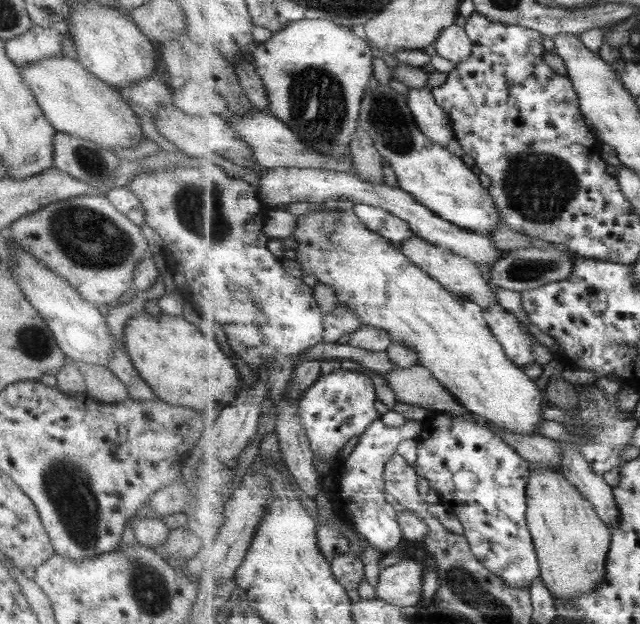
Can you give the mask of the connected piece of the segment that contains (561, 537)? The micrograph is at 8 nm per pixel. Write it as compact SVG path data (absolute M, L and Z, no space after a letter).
M532 467L527 488L527 519L540 561L541 579L555 600L571 602L581 594L592 594L598 590L607 575L607 560L612 546L612 530L600 518L592 503L584 499L578 487L570 482L558 468Z

